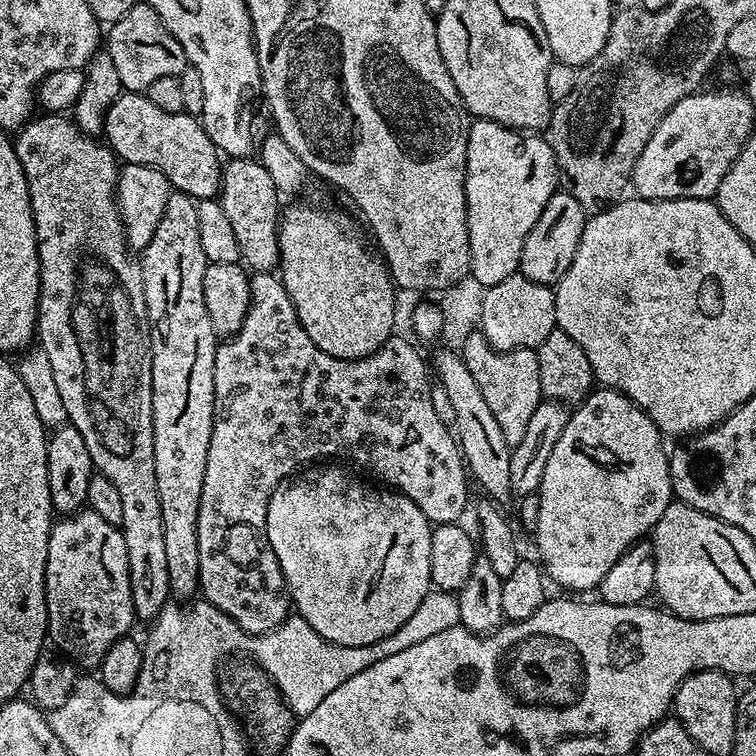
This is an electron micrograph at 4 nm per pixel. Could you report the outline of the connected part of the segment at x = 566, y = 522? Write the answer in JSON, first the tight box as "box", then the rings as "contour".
{"box":[534,387,674,594],"contour":[[[597,387],[589,392],[579,404],[575,405],[574,411],[566,422],[566,430],[562,430],[562,438],[558,438],[558,443],[554,445],[550,458],[546,458],[546,471],[542,473],[539,490],[541,501],[534,537],[536,537],[536,552],[540,556],[536,556],[542,565],[544,576],[552,584],[553,582],[561,584],[562,587],[569,588],[572,591],[569,593],[572,594],[588,594],[591,588],[592,591],[599,589],[602,578],[606,578],[606,574],[610,571],[610,566],[614,566],[614,562],[618,562],[618,558],[622,558],[622,554],[626,554],[626,550],[631,544],[643,541],[656,527],[658,518],[662,518],[662,514],[666,514],[666,506],[674,503],[670,466],[668,465],[669,453],[664,452],[664,443],[666,440],[660,427],[635,402],[623,396],[621,392],[615,392],[612,388]]]}

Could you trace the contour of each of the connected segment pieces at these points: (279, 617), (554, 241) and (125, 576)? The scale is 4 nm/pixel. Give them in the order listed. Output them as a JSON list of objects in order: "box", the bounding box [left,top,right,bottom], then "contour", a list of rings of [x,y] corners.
[{"box":[198,271,470,636],"contour":[[[275,271],[271,272],[252,272],[250,276],[250,306],[246,310],[246,318],[242,322],[242,326],[235,332],[233,336],[227,337],[217,347],[216,357],[214,358],[214,418],[212,419],[212,433],[210,434],[210,450],[206,458],[206,474],[202,482],[202,502],[198,510],[198,566],[200,567],[200,590],[199,595],[203,597],[209,604],[213,604],[218,610],[222,610],[228,615],[233,622],[235,622],[242,631],[248,633],[250,636],[262,636],[265,632],[273,632],[278,625],[284,623],[290,615],[290,597],[288,595],[288,587],[286,586],[286,578],[282,574],[282,566],[278,566],[278,558],[274,558],[274,550],[270,546],[270,538],[266,534],[266,510],[270,506],[270,498],[274,494],[274,490],[278,485],[287,480],[289,476],[293,475],[297,470],[303,469],[311,460],[320,460],[323,456],[349,456],[354,463],[360,468],[365,468],[368,472],[373,472],[377,476],[377,481],[383,482],[389,489],[402,493],[406,498],[410,498],[414,502],[414,506],[418,506],[418,510],[422,510],[422,514],[426,514],[426,518],[433,525],[439,524],[455,524],[461,519],[459,517],[464,512],[464,507],[468,504],[468,484],[470,485],[470,476],[466,471],[464,456],[460,452],[460,445],[456,443],[456,437],[453,429],[442,422],[438,416],[437,411],[434,410],[434,405],[431,401],[430,383],[430,368],[424,365],[424,360],[420,357],[420,352],[408,340],[403,340],[400,334],[393,335],[391,340],[387,340],[377,352],[371,352],[368,356],[363,356],[357,360],[343,360],[342,358],[334,358],[330,354],[326,354],[326,350],[318,350],[318,346],[314,346],[310,334],[306,334],[306,330],[302,330],[302,322],[298,322],[298,314],[294,310],[294,302],[290,298],[290,294],[286,294],[286,286],[280,281],[279,275]]]},{"box":[518,190,586,286],"contour":[[[567,190],[555,192],[546,210],[538,214],[538,222],[534,222],[534,230],[526,234],[518,269],[519,275],[530,278],[530,282],[555,286],[566,274],[566,270],[570,270],[570,262],[574,262],[574,254],[578,254],[585,219],[586,213],[578,198],[574,198]]]},{"box":[44,510,137,669],"contour":[[[81,510],[65,515],[63,518],[57,519],[52,526],[50,534],[50,542],[48,543],[48,553],[46,554],[46,574],[44,575],[44,593],[46,594],[46,610],[48,611],[48,634],[47,639],[52,640],[65,652],[63,654],[73,665],[79,666],[81,669],[92,668],[99,669],[102,658],[106,654],[106,650],[110,650],[110,646],[114,646],[114,642],[118,642],[123,636],[129,635],[133,630],[132,624],[137,623],[136,611],[134,610],[134,602],[130,594],[130,558],[126,554],[126,538],[123,531],[117,525],[106,522],[106,518],[98,518],[98,514],[94,514],[91,510]]]}]

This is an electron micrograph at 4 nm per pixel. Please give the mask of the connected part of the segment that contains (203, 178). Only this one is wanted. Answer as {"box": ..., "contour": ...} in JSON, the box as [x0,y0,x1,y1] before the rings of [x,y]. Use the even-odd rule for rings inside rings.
{"box":[103,91,222,202],"contour":[[[125,91],[108,107],[103,135],[108,147],[124,164],[157,168],[175,191],[184,192],[197,202],[219,197],[222,153],[197,117],[185,111],[161,110],[150,102],[148,95]]]}

